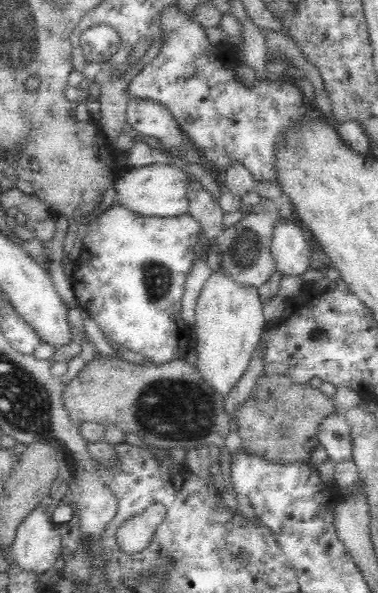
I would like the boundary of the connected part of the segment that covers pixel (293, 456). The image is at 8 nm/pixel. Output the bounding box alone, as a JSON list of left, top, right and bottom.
[235,370,345,465]

